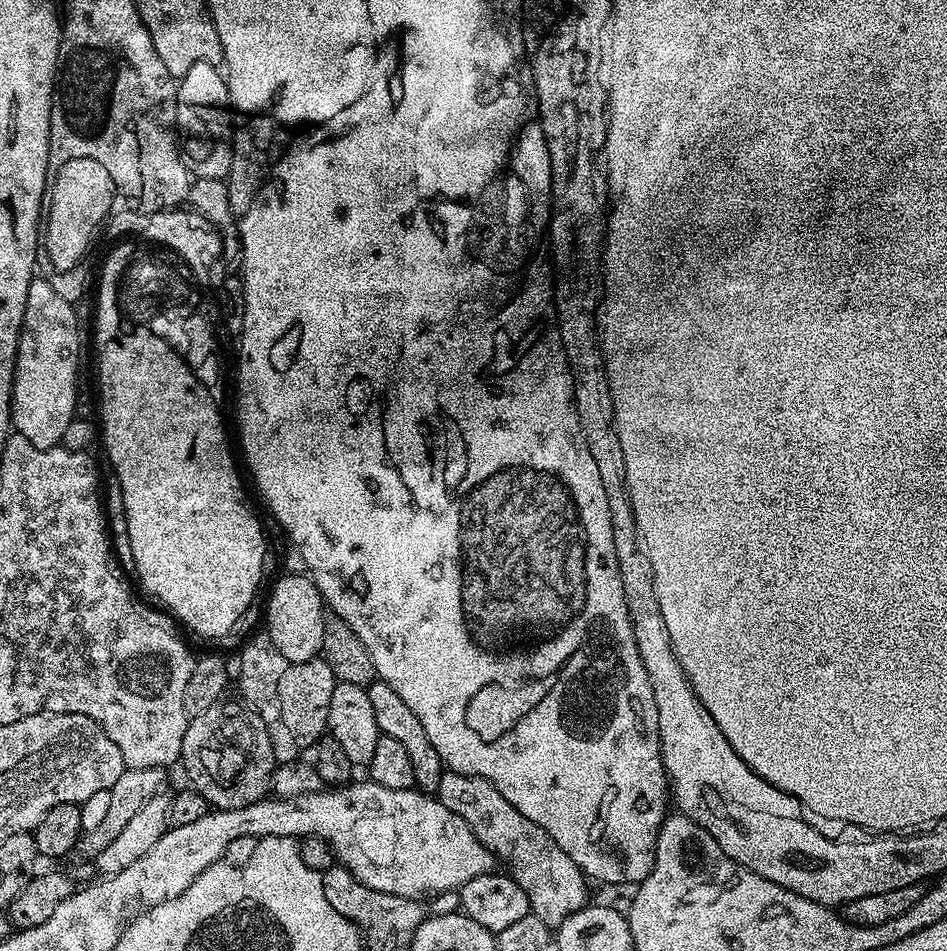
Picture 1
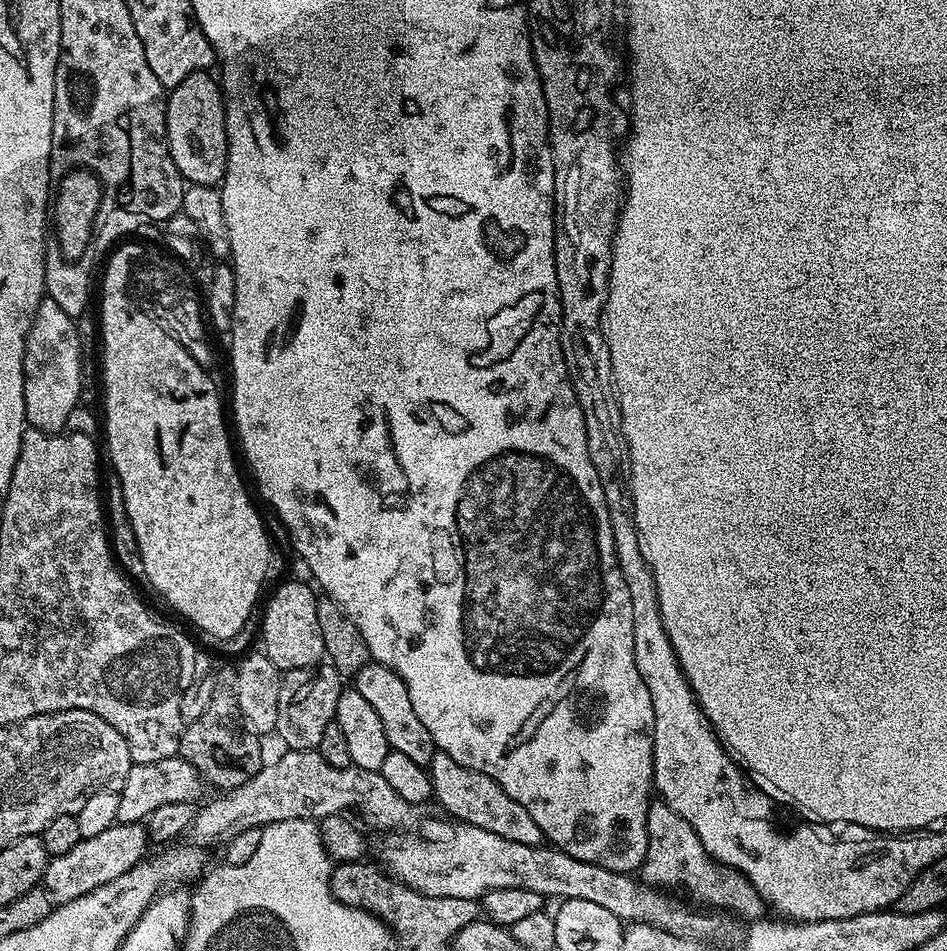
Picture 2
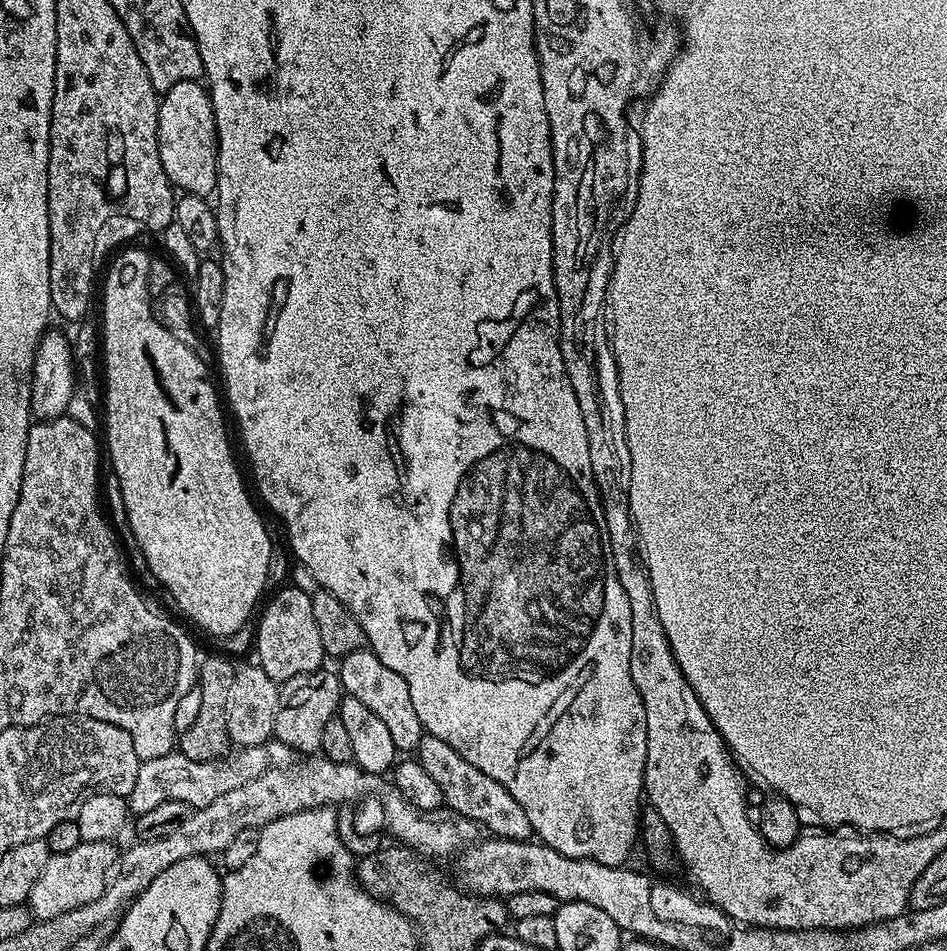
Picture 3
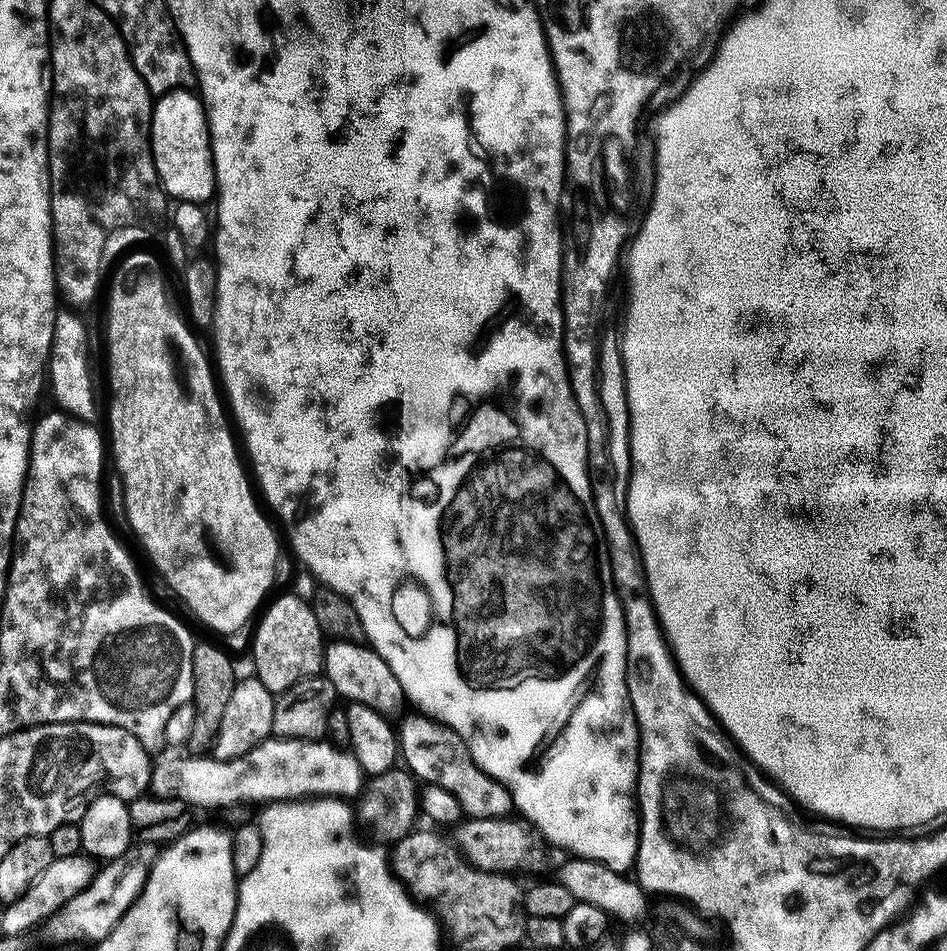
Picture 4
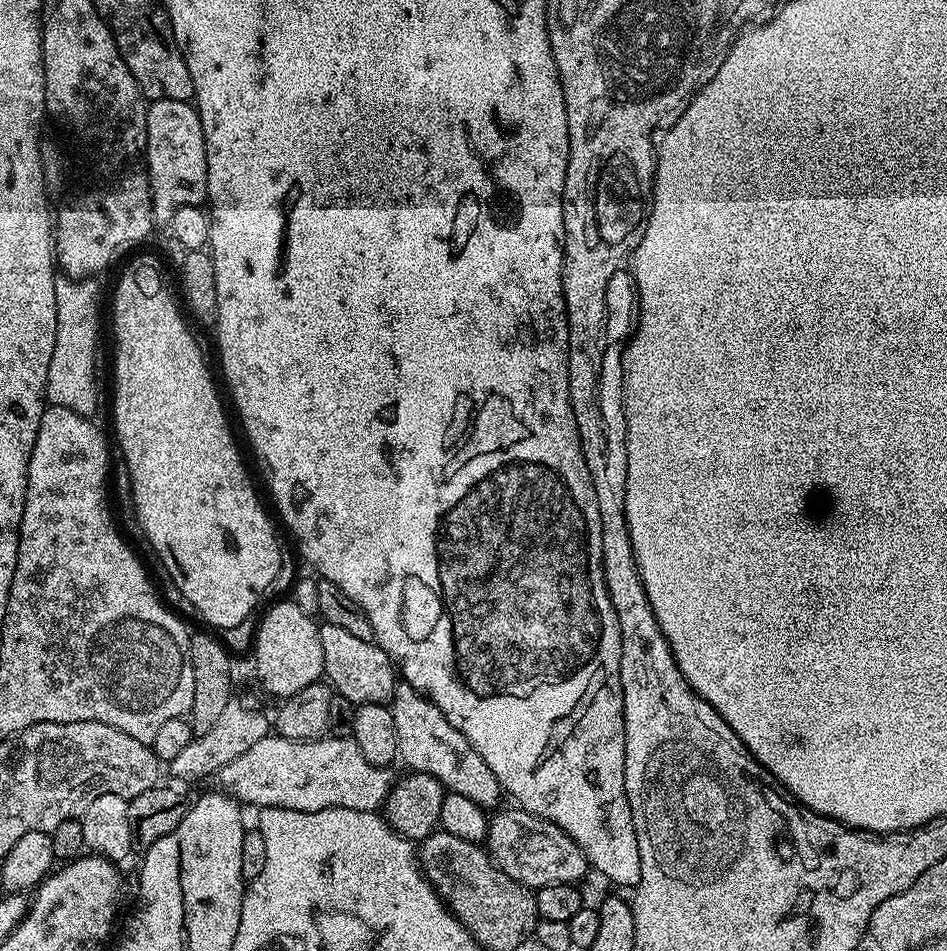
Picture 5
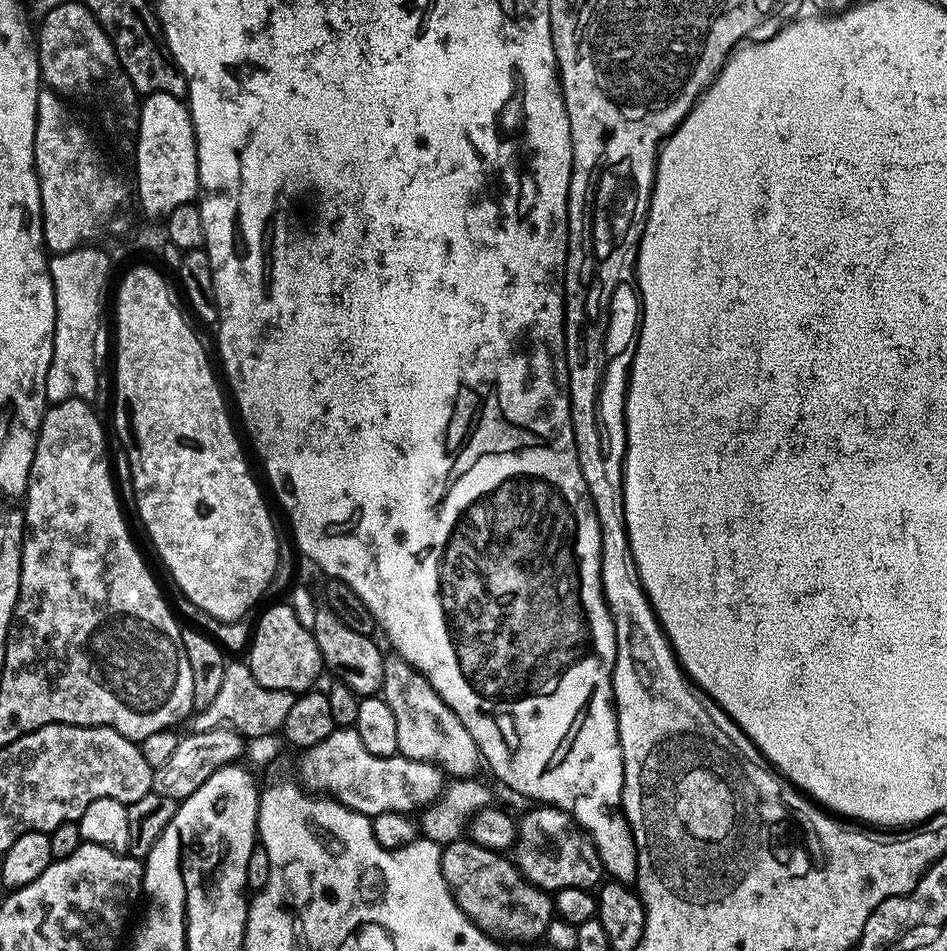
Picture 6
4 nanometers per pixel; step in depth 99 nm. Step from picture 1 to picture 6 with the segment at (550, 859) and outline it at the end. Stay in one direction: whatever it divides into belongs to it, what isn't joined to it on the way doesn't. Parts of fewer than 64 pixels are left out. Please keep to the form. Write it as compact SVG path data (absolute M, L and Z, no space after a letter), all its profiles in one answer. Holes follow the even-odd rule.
M385 655L382 698L390 710L394 710L398 733L396 751L399 755L434 764L452 778L472 778L479 773L476 771L482 768L482 757L474 738L470 738L470 730L466 730L458 714L454 714L454 710L442 702L428 679L400 655Z

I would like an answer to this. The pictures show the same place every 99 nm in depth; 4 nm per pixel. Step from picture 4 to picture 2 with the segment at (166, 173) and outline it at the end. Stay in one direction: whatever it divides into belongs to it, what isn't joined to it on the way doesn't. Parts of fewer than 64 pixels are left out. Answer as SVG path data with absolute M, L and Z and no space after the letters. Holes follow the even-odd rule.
M207 71L195 72L185 78L177 88L167 93L168 113L168 152L172 156L174 166L180 171L188 184L219 185L228 168L228 135L226 134L226 118L224 117L224 94L221 85L208 77Z

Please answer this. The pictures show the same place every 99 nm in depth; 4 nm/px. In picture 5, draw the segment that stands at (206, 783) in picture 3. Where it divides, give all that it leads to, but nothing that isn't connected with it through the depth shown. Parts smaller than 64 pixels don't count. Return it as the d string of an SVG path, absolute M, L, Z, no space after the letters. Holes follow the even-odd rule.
M269 734L262 737L246 754L234 758L218 773L219 787L227 795L235 798L241 805L253 804L256 810L265 808L289 808L299 812L314 812L318 808L331 806L334 808L349 808L359 812L376 812L383 805L394 783L388 768L379 768L362 755L356 741L346 736L327 735L318 740L291 740L279 734Z

